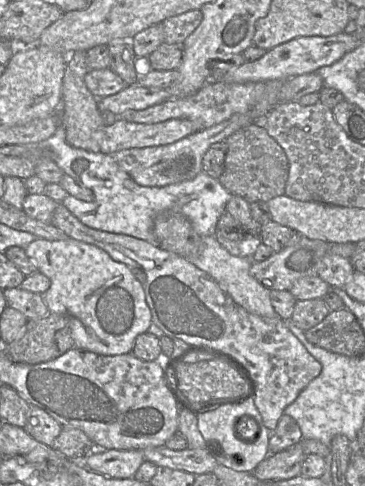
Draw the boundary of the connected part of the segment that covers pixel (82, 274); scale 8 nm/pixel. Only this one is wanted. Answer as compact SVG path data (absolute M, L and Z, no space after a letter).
M37 238L24 249L38 271L50 279L50 287L41 295L50 313L67 318L74 347L100 355L132 352L136 337L148 331L152 323L152 315L145 299L143 284L134 277L130 267L124 263L115 262L99 247L72 238L63 240Z

